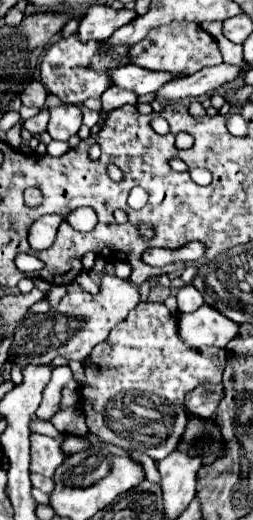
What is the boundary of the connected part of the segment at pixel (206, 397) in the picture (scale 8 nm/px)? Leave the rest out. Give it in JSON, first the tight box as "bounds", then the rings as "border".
{"bounds":[184,384,222,418],"border":[[[200,384],[186,394],[184,406],[190,414],[198,418],[214,418],[216,406],[222,398],[222,384]]]}

